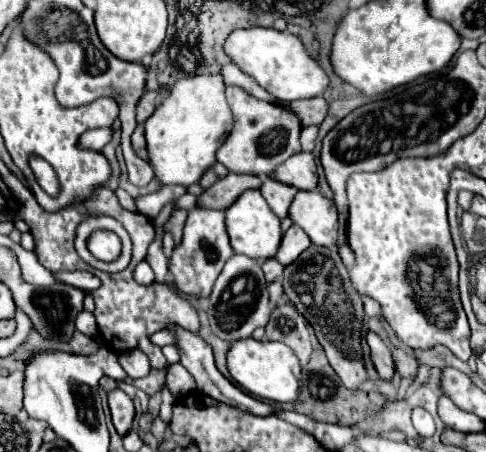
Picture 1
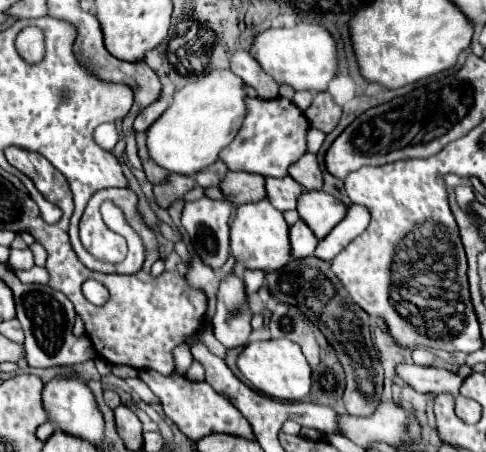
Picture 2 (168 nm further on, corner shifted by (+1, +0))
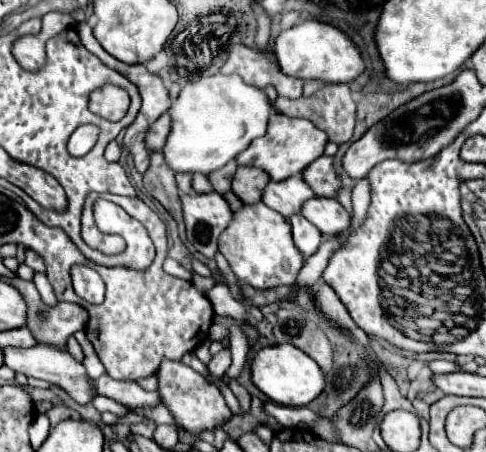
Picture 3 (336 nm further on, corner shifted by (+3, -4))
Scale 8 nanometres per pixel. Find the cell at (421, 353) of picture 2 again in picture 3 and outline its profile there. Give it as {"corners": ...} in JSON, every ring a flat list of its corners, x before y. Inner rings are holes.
{"corners":[[433,360,433,362,429,362,429,368,431,368,435,374,447,374,447,372,459,370,459,366,457,366,455,362,447,362,447,360]]}

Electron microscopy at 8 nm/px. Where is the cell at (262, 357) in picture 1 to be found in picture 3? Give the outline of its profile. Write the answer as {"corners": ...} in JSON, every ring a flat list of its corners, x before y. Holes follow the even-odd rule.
{"corners":[[277,344,277,346,265,346,255,352,251,360,251,380,269,400,277,404,307,406,323,390,325,374,321,372,315,360,311,360,293,344]]}

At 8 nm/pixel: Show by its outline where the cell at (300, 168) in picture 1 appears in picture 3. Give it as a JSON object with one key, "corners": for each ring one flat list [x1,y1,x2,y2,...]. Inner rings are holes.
{"corners":[[325,154,319,156,315,162,311,162,301,176,309,184,309,188,315,192,315,196,333,198,337,188,341,186,341,180,333,170,333,160]]}

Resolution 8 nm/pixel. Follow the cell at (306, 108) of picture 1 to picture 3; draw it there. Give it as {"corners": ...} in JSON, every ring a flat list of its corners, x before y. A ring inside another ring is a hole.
{"corners":[[327,84,323,86,321,90,317,90,313,96,309,98,297,98,297,100,289,100,289,98,277,98,275,102,275,108,287,116,293,116,293,118,307,118,311,120,319,130,327,132,329,140,335,142,335,144,341,144,341,142,347,142,353,134,353,126,355,126,355,100,351,96,351,90,349,86,345,84]]}

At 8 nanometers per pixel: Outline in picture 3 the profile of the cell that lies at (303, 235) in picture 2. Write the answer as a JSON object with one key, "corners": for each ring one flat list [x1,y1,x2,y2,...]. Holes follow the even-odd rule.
{"corners":[[301,214,291,216,289,222,291,222,291,226,293,226,293,242,295,242,297,250,299,250,305,258,311,256,311,254,315,254,317,248,319,248,319,244,321,244,321,240,323,240,321,232,319,232,307,218,303,218]]}

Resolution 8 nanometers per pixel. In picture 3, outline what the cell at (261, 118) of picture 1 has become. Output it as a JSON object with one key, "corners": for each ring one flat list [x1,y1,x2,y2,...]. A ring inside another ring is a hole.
{"corners":[[273,112,269,116,267,132,261,138,255,138,247,150,237,154,239,166,251,166,263,170,273,182,281,182,285,178,291,178,295,174,301,174,305,166,309,166,315,158,323,154,323,148,327,144,327,134,313,126,313,122,303,118,289,118,281,112]]}

